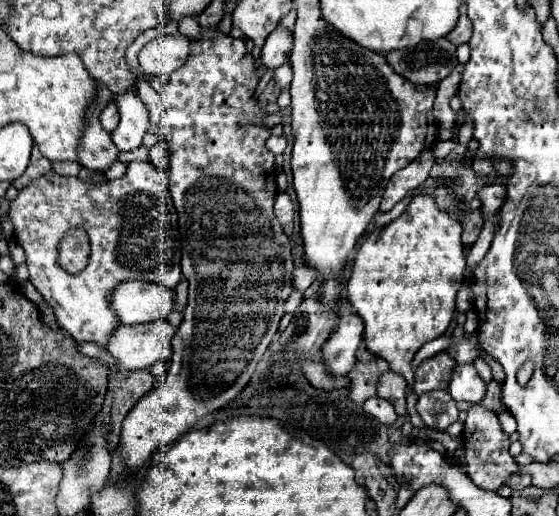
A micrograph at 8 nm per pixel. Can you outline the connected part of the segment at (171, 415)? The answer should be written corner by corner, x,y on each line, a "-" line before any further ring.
201,28
199,36
195,40
191,40
191,52
189,52
189,60
177,70
173,72
167,82
163,84
163,100
165,100
165,116
161,118
161,128
163,128
163,142
169,150
169,158
171,158
171,170
169,170
169,190
179,214
179,230
183,236
183,248
181,248
181,270
183,276
189,280
189,300
187,300
187,308
185,312
203,312
191,320
187,320
185,324
181,322
175,338
173,338
173,354
171,354
171,368
167,372
167,378
163,380
160,386
153,388
149,394
145,394
135,406
133,410
127,414
127,418
123,420
123,432
121,432
121,450
123,450
123,468
131,470
139,470
143,468
145,460
151,456
151,452
157,446
169,444
173,440
177,440
179,436
183,436
187,430
193,428
193,424
203,418
205,414
211,414
213,410
221,408
223,404
231,402
253,378
255,370
257,370
257,362
261,360
261,356
267,352
267,346
271,344
271,338
275,336
279,322
285,314
283,306
271,306
271,304
283,304
283,300
289,298
291,290
293,290
293,256
291,256
291,246
289,246
289,236
283,232
281,222
275,218
273,214
273,200
277,196
277,184
275,184
275,154
269,152
265,148
265,140
271,136
271,130
267,126
263,126
261,118
267,114
259,102
253,98
255,96
255,88
259,84
259,76
255,70
255,60
253,56
247,52
245,42
231,38
223,32
219,32
217,28

